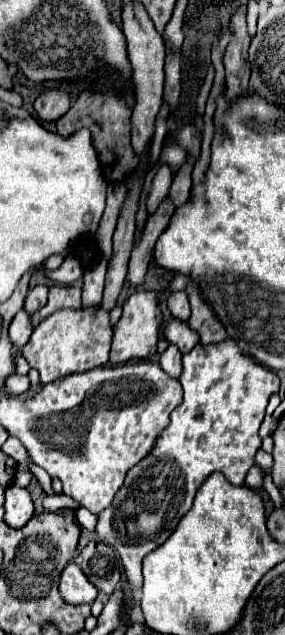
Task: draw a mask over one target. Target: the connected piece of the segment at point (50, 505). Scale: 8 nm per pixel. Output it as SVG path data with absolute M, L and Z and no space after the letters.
M65 494L47 496L43 506L46 511L56 512L61 508L72 507L78 509L81 507L80 503L68 497Z

